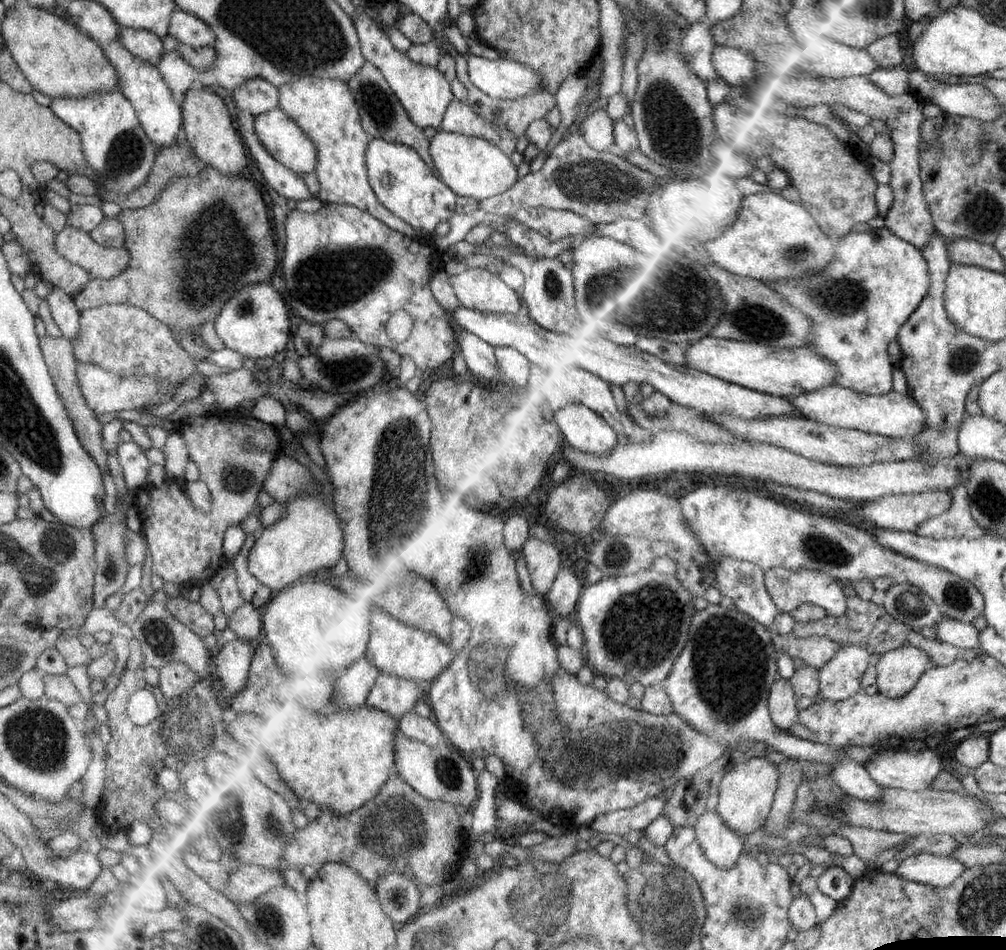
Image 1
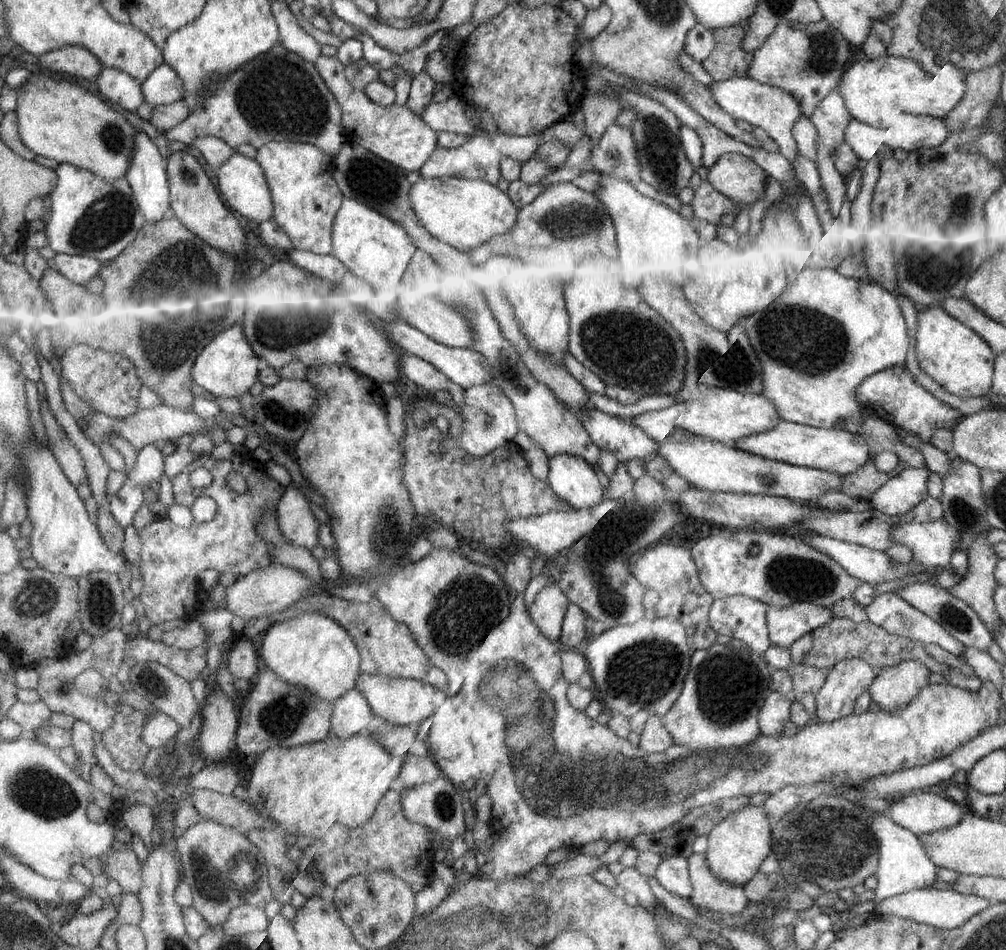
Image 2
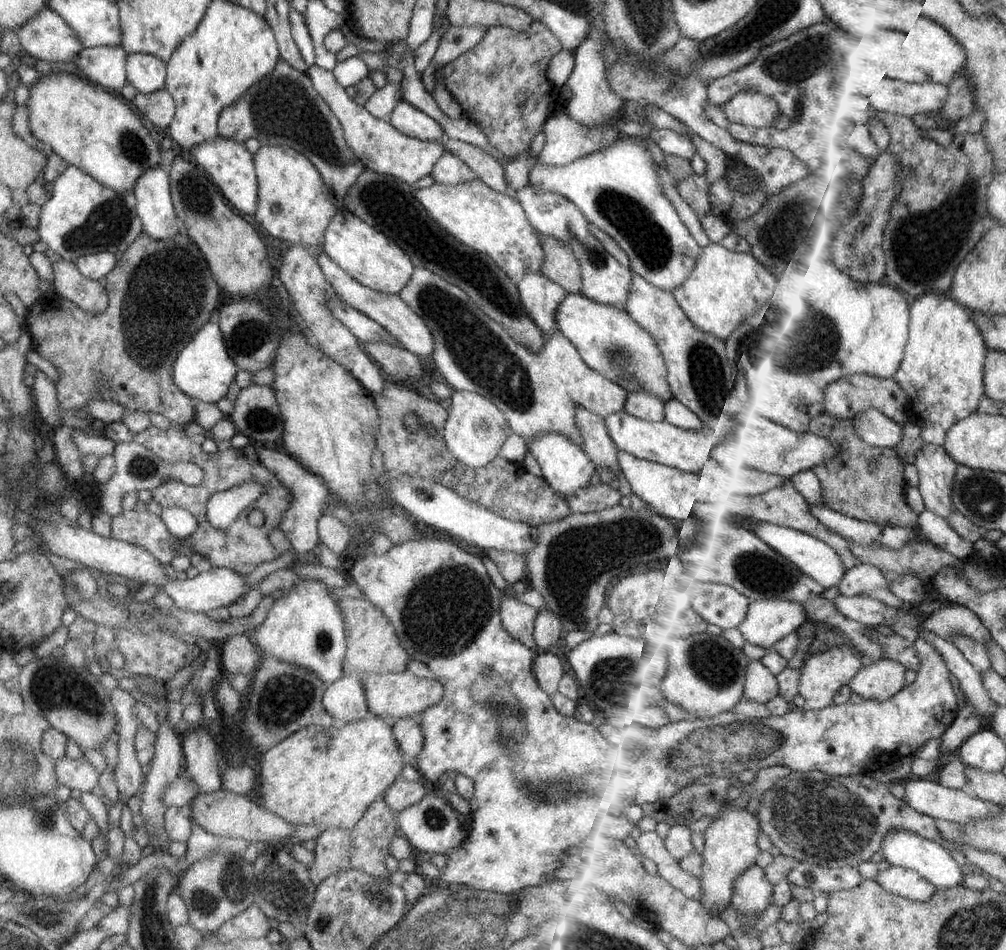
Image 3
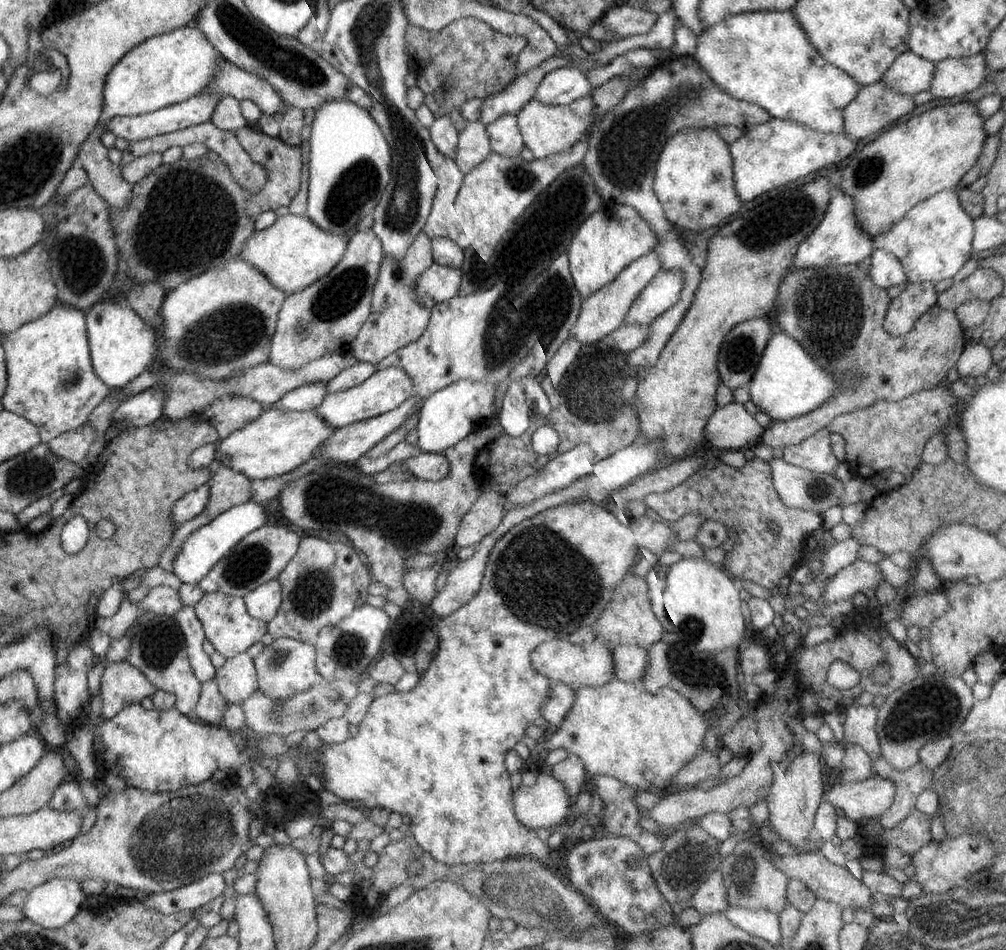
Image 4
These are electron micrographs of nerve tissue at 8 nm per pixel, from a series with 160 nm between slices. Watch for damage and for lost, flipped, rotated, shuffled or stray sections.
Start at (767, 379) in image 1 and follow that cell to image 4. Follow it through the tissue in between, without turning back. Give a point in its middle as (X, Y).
(387, 389)

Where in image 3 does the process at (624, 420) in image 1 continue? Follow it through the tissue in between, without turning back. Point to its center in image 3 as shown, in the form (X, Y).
(538, 392)

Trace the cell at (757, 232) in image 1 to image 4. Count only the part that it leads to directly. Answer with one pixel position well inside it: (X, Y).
(295, 253)

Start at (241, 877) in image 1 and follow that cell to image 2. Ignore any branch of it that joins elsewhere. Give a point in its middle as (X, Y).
(245, 920)

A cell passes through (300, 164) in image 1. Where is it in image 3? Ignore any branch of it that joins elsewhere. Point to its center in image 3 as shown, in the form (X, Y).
(233, 167)

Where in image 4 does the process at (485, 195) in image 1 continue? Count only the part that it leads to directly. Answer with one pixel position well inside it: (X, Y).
(487, 200)

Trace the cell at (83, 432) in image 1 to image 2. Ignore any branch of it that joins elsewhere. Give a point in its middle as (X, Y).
(72, 461)

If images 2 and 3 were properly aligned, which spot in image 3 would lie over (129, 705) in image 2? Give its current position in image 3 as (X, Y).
(111, 708)

